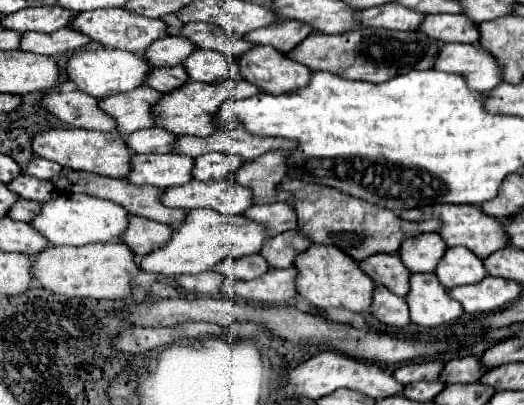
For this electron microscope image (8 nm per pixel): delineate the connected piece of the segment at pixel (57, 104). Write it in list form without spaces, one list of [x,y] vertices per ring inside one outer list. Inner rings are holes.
[[[55,91],[43,97],[41,105],[69,127],[95,129],[105,133],[115,131],[111,115],[103,115],[103,111],[99,111],[99,101],[93,95],[83,95],[81,91],[67,91],[67,93]]]

